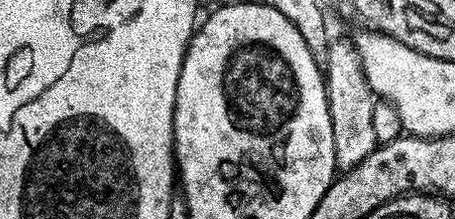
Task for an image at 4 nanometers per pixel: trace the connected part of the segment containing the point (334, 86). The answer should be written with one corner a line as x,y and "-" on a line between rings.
333,39
329,43
326,62
322,65
322,70
324,89
330,106
330,126
334,130
336,166
340,170
349,170
358,166
358,162
370,158
370,154
378,146
374,138
374,106
378,97
372,91
370,82
366,82
360,56
351,39

